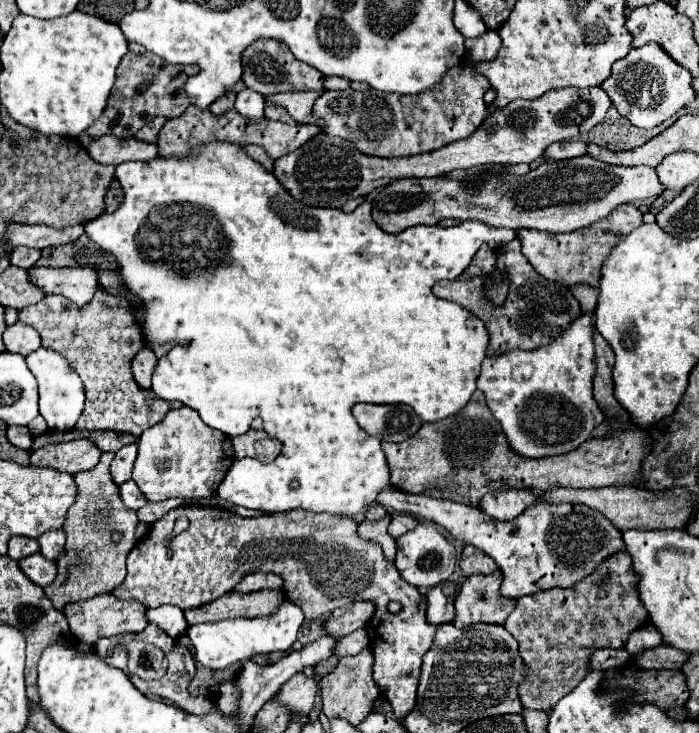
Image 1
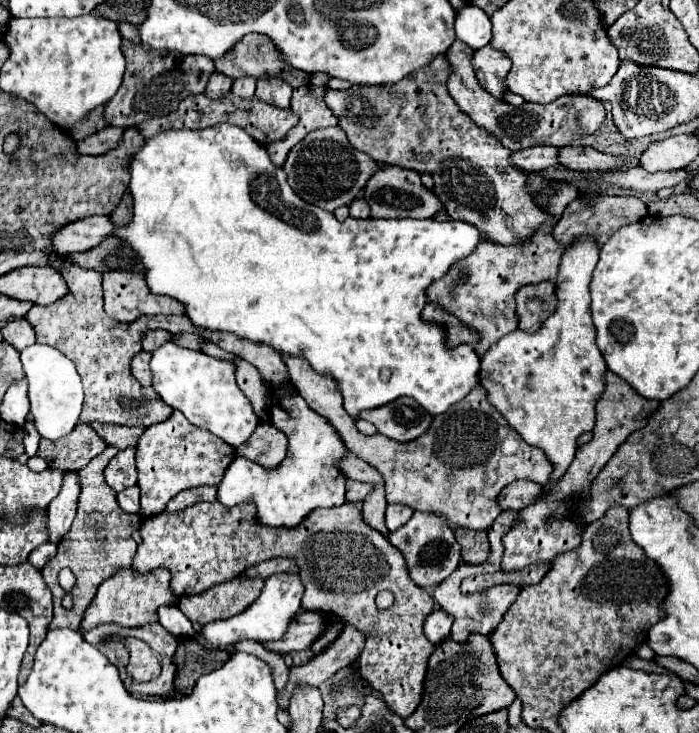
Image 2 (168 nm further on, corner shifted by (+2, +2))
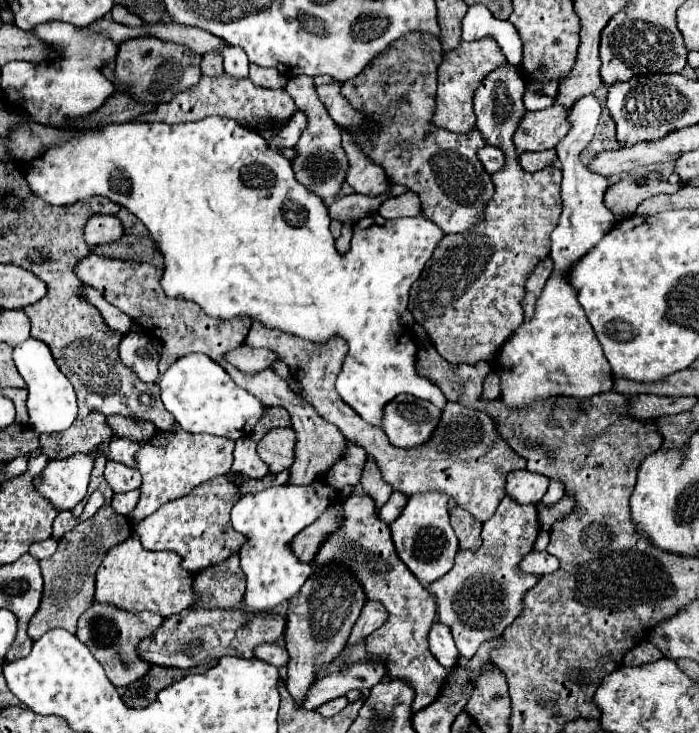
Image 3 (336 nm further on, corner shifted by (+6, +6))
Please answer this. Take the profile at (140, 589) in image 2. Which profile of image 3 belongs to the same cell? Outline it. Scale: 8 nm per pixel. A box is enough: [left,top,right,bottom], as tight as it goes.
[96,531,198,617]

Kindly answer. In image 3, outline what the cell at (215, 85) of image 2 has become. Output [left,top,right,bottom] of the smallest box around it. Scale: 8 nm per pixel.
[202,51,224,77]

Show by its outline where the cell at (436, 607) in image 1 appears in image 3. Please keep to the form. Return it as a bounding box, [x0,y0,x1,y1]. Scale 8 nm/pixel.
[430,623,460,669]

